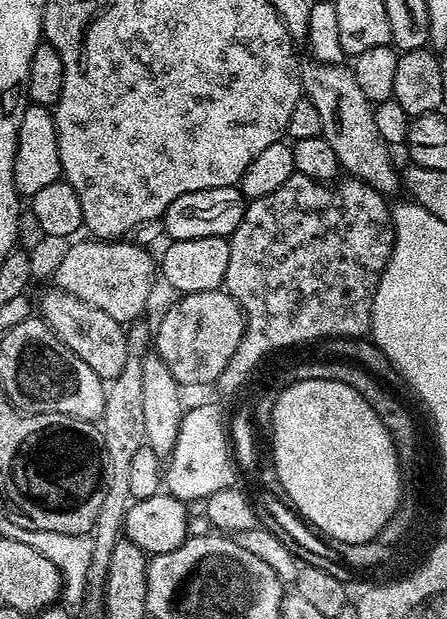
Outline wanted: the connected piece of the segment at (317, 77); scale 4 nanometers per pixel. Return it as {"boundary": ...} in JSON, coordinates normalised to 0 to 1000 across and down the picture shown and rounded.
{"boundary":[[[687,95],[673,105],[676,147],[682,160],[707,171],[716,183],[720,220],[752,242],[752,255],[767,273],[774,271],[794,291],[812,291],[857,317],[879,318],[881,309],[895,304],[895,278],[881,273],[881,258],[872,254],[875,234],[850,223],[837,195],[837,170],[814,158],[805,139],[796,134],[790,108],[763,103],[718,103],[714,97]]]}

